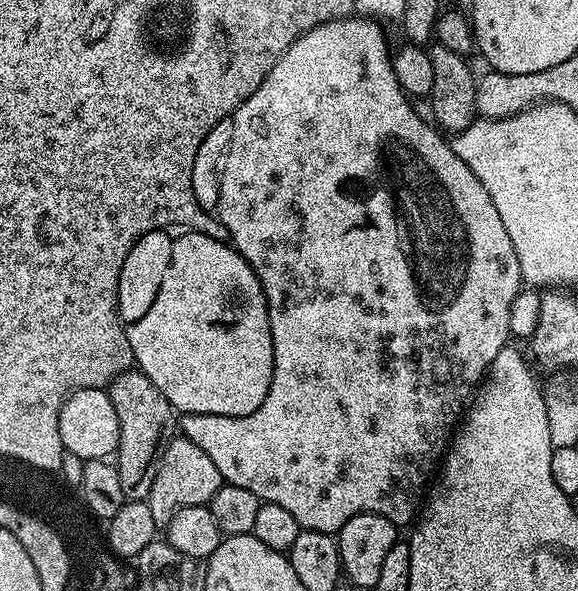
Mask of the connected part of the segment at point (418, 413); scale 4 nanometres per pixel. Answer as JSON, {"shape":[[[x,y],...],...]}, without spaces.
{"shape":[[[349,16],[333,22],[324,22],[321,26],[315,26],[312,30],[300,35],[298,40],[294,40],[294,44],[290,44],[286,48],[286,52],[282,52],[278,64],[274,64],[274,68],[270,68],[266,80],[262,80],[262,84],[258,84],[258,92],[254,92],[254,96],[247,98],[235,112],[222,119],[208,133],[206,140],[202,140],[202,144],[198,148],[198,156],[194,160],[194,175],[197,179],[214,173],[216,166],[220,166],[220,192],[215,213],[226,228],[228,242],[248,261],[250,268],[258,276],[258,280],[264,289],[268,315],[270,316],[270,336],[274,344],[274,372],[270,380],[270,392],[263,404],[254,412],[250,412],[246,416],[230,416],[229,418],[214,416],[213,414],[185,414],[178,422],[179,433],[188,438],[190,444],[198,444],[198,448],[202,448],[202,452],[206,452],[206,456],[210,456],[214,468],[218,468],[218,472],[227,485],[246,488],[246,492],[254,492],[254,496],[258,496],[261,502],[278,504],[280,507],[286,508],[286,512],[290,512],[290,516],[294,516],[294,520],[298,520],[298,524],[305,530],[317,530],[323,534],[331,535],[340,531],[346,524],[346,520],[350,520],[359,514],[386,516],[386,520],[390,520],[398,528],[404,528],[408,521],[411,523],[417,517],[418,507],[421,505],[419,490],[424,485],[426,485],[425,487],[429,485],[438,463],[445,457],[450,445],[450,431],[461,421],[466,410],[466,403],[479,387],[489,364],[494,360],[494,356],[498,356],[498,352],[502,352],[502,348],[509,345],[508,333],[512,330],[512,305],[516,302],[516,293],[519,292],[520,286],[522,287],[518,252],[514,252],[514,243],[510,241],[510,236],[502,224],[502,219],[498,217],[498,211],[494,208],[494,200],[490,200],[490,192],[486,192],[486,188],[482,188],[482,180],[478,180],[478,176],[474,176],[474,172],[470,172],[470,168],[466,164],[462,164],[460,157],[452,150],[451,141],[435,125],[429,124],[427,126],[423,116],[411,106],[413,103],[410,101],[409,95],[405,94],[404,89],[401,88],[394,76],[392,54],[390,49],[388,50],[388,42],[384,39],[384,30],[380,26],[383,25],[379,21],[370,18]]]}

